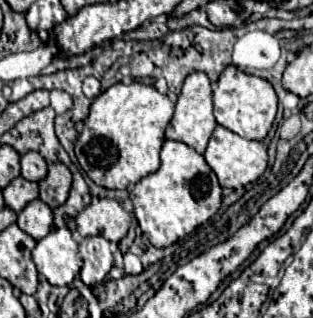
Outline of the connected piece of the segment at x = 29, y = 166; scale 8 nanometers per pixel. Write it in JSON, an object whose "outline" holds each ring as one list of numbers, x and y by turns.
{"outline":[[38,152,22,154,22,176,32,182,40,182,46,178,46,160,38,156]]}

